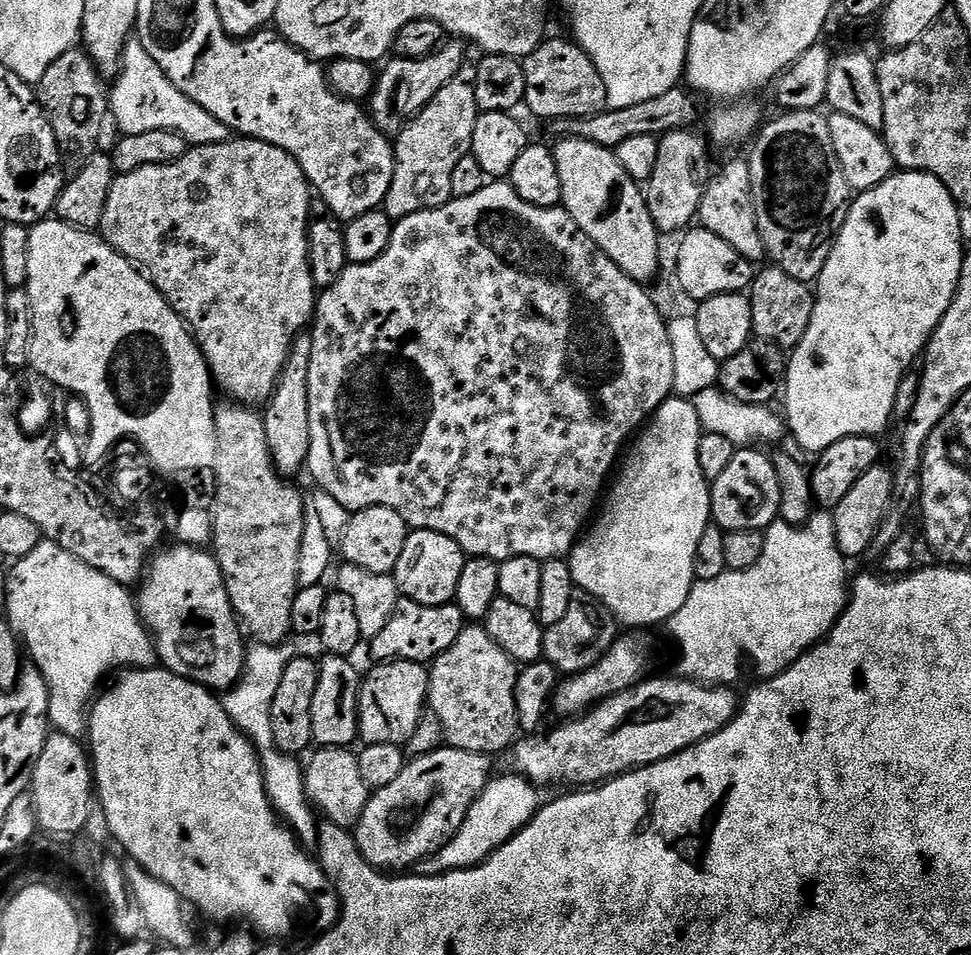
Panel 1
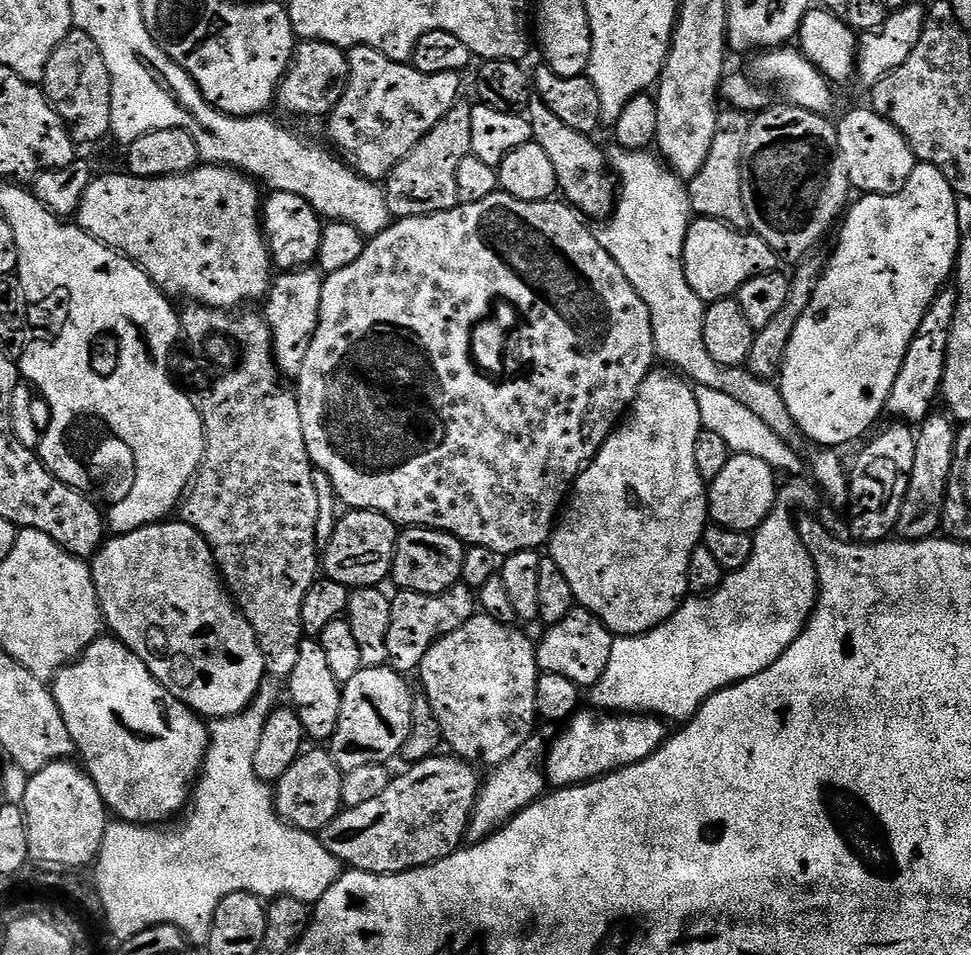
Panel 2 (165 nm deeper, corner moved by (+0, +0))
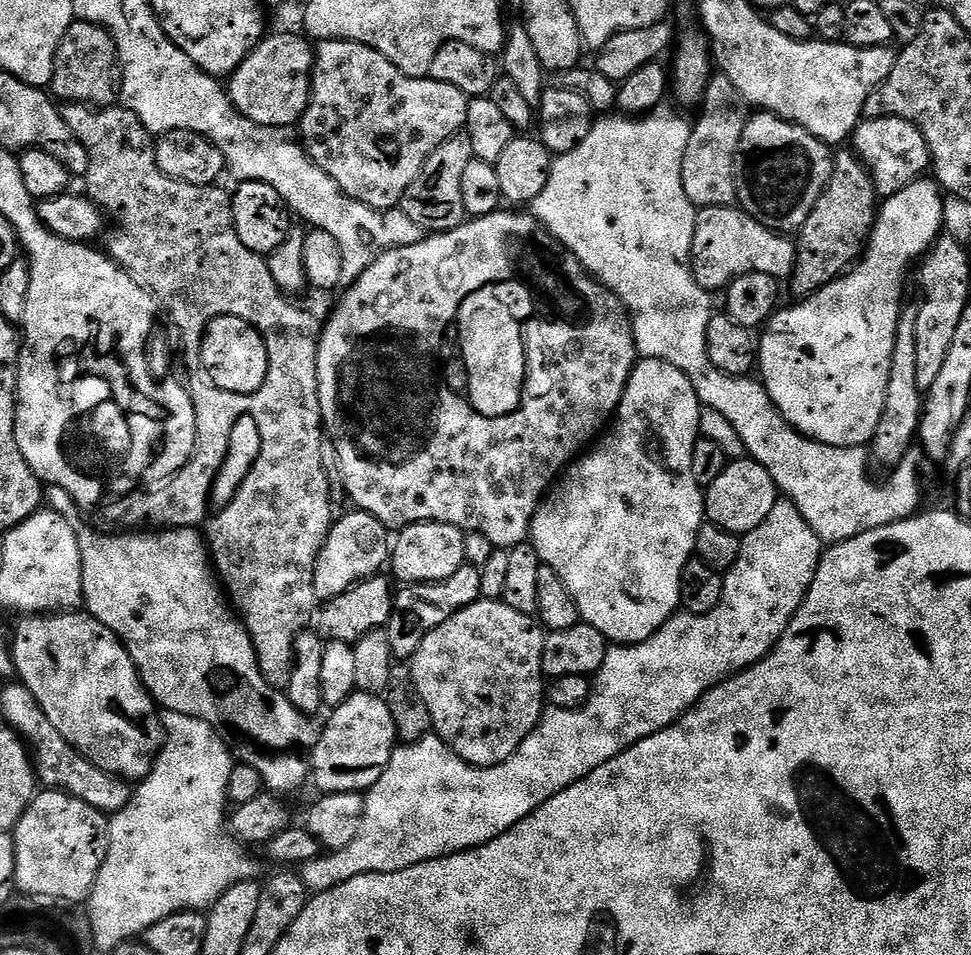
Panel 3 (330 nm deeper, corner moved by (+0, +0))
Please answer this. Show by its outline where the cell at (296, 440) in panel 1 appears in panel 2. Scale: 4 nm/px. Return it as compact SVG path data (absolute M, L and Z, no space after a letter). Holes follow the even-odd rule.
M313 266L300 268L297 272L280 272L268 289L262 304L262 315L267 320L272 335L272 353L281 377L299 378L302 374L302 362L306 362L310 342L314 342L314 334L318 330L323 285L324 276L319 267Z

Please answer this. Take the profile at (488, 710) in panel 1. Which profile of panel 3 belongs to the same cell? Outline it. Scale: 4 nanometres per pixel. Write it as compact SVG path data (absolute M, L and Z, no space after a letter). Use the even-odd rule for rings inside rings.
M481 598L475 600L470 606L458 610L458 614L446 618L446 622L442 622L442 626L438 626L438 630L430 630L430 634L426 634L426 638L422 638L422 646L418 646L418 650L410 661L414 686L418 690L418 694L422 694L422 702L426 702L426 710L430 710L435 735L446 741L467 764L473 764L479 768L493 768L506 762L506 758L510 758L514 754L514 750L518 750L518 746L522 746L522 742L540 721L540 714L546 707L546 677L542 670L545 635L545 629L538 623L536 616L527 616L506 606L503 599L485 600Z

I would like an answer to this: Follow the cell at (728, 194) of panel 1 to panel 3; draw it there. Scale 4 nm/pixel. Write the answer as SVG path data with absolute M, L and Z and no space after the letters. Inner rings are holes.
M716 74L706 86L699 112L700 121L692 124L690 142L682 158L682 190L686 190L686 198L698 210L710 206L731 208L737 203L734 158L738 154L738 142L742 142L742 130L746 130L750 108L742 94L738 94L734 82Z

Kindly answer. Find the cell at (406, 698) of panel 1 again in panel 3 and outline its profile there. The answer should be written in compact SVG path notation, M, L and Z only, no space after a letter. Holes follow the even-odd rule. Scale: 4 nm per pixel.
M355 691L346 702L331 709L328 721L324 724L324 732L319 733L318 739L310 752L310 780L316 783L316 792L359 792L367 793L369 788L382 778L386 766L390 766L390 758L396 753L398 741L394 730L394 718L390 718L390 706L383 695L374 692Z

